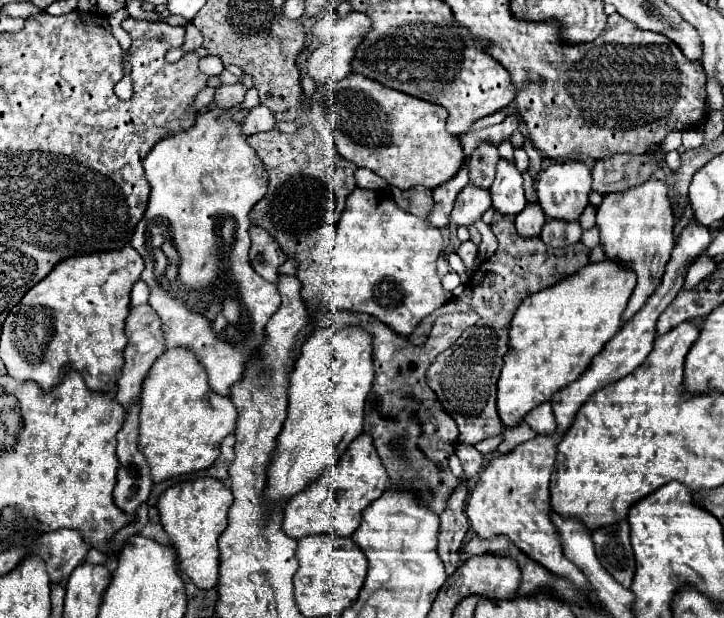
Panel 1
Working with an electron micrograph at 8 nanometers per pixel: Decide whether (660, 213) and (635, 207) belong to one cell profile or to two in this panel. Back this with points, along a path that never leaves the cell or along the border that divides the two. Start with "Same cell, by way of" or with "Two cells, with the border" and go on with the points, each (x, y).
Same cell, by way of (647, 213)

